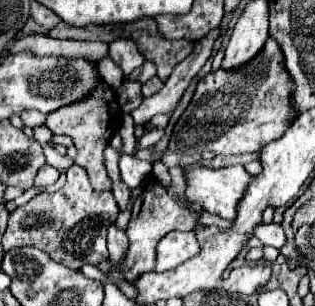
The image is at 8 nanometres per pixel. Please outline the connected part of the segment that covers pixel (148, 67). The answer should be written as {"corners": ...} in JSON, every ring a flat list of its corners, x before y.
{"corners":[[146,60,138,70,134,70,128,80,138,80,138,82,146,82,150,80,152,76,156,76,156,64,152,60]]}

